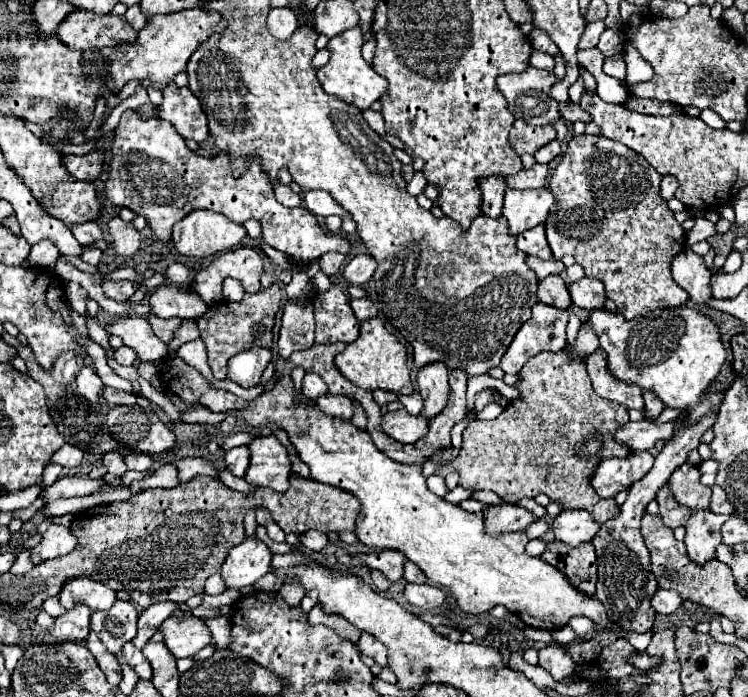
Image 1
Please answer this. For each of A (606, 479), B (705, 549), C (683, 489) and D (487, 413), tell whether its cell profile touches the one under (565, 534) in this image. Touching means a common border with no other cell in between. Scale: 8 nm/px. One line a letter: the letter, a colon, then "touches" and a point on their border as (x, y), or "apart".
A: apart
B: apart
C: apart
D: apart

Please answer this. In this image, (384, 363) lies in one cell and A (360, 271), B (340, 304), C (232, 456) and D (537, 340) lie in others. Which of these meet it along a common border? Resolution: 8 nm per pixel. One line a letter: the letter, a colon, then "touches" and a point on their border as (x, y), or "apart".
A: apart
B: touches (358, 334)
C: apart
D: apart

